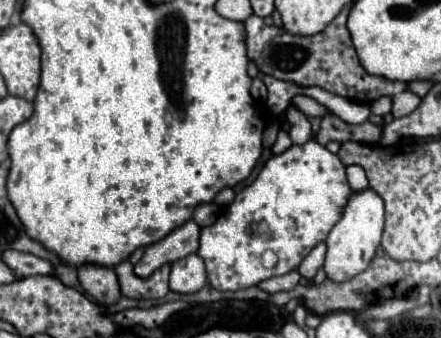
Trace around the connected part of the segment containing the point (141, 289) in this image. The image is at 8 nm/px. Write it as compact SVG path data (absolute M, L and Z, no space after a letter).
M129 260L115 266L115 274L121 284L121 294L135 300L155 300L163 298L169 292L167 280L169 280L171 266L165 264L159 270L155 270L149 278L141 278L133 272L133 264Z

